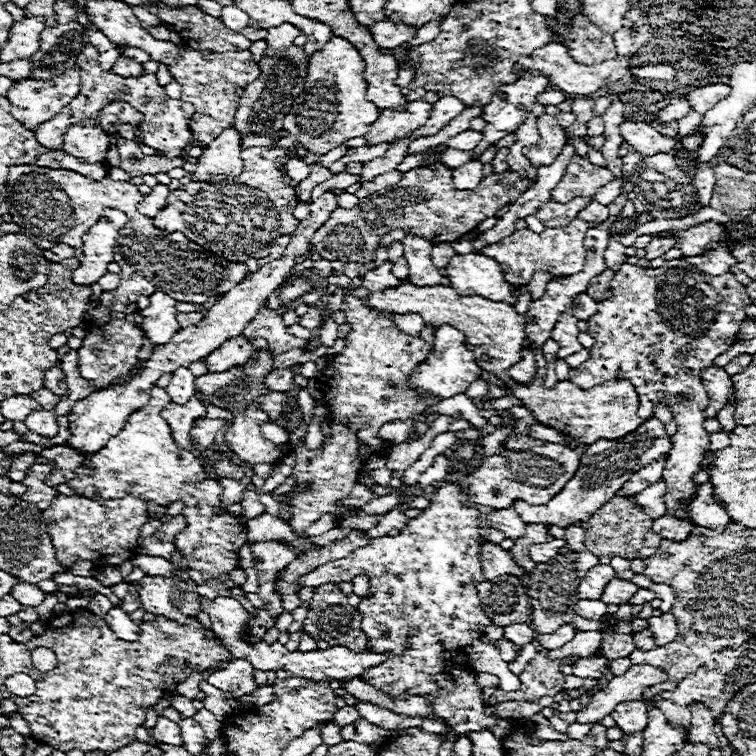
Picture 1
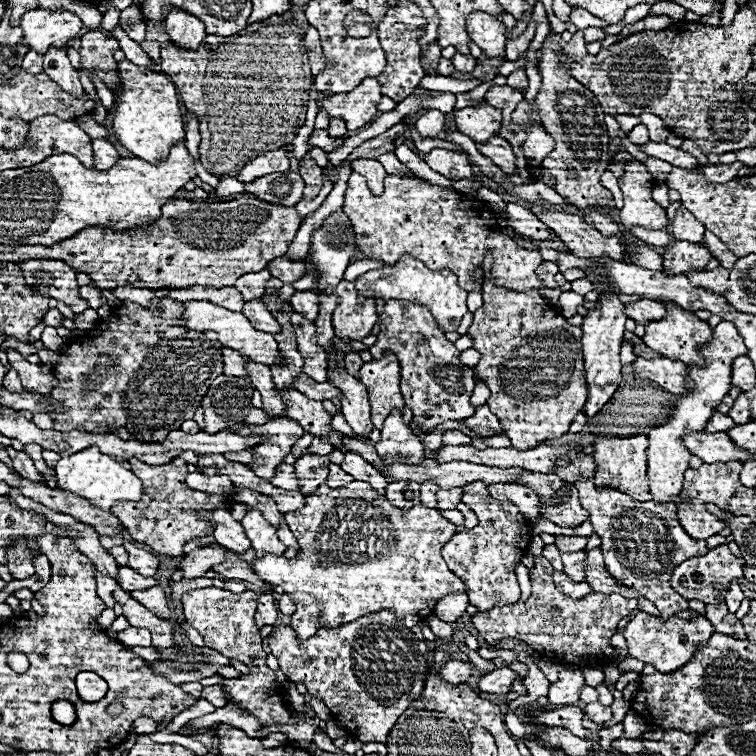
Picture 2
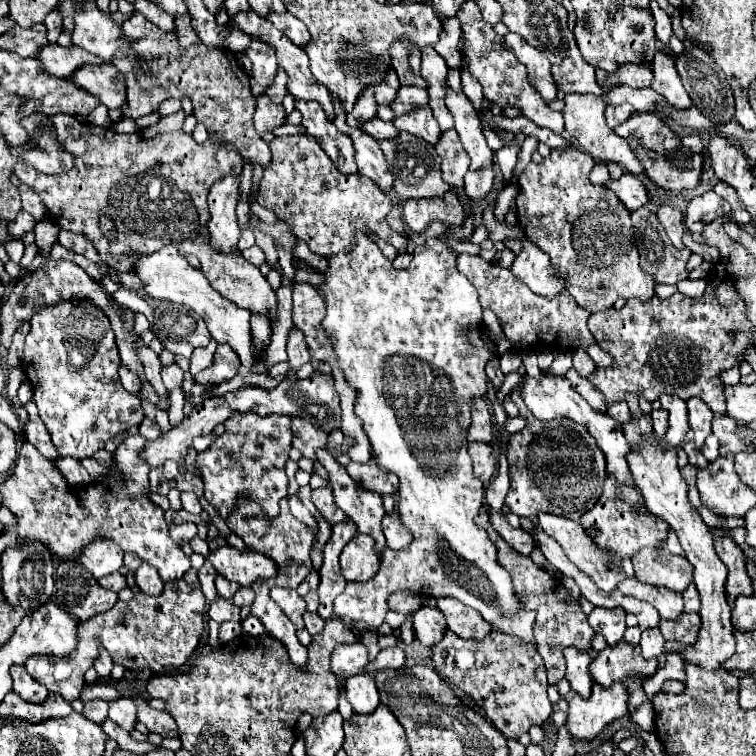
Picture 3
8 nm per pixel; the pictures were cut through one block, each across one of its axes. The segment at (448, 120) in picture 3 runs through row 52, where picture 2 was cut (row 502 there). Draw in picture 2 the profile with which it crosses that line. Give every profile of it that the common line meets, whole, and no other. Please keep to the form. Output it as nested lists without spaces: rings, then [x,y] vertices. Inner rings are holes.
[[[424,482],[424,484],[420,486],[420,494],[422,494],[422,504],[424,504],[424,506],[430,506],[430,508],[438,508],[436,492],[438,492],[438,486],[434,486],[432,482]]]

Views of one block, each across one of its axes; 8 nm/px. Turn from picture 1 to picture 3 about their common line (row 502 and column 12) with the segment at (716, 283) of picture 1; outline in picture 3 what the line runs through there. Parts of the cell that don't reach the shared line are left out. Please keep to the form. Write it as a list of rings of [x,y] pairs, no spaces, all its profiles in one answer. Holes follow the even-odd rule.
[[[14,666],[10,668],[10,674],[12,674],[12,680],[14,680],[14,692],[18,692],[26,702],[44,702],[46,696],[48,696],[48,690],[46,686],[38,684],[28,672],[24,666]]]

